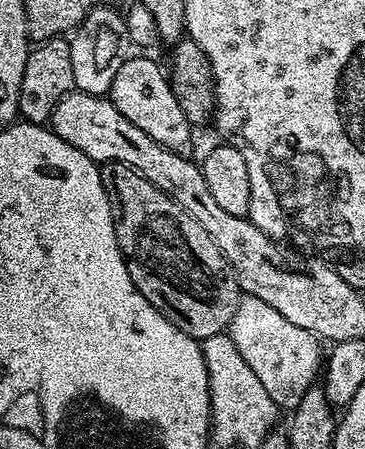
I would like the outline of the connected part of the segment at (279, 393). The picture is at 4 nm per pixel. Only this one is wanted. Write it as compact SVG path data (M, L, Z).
M243 295L238 302L236 317L232 317L228 334L244 357L245 364L256 373L257 380L279 409L293 409L300 405L304 393L320 375L324 355L318 352L318 336L308 333L308 329L300 329L300 325L292 325L292 321L280 317L272 305L264 305L260 297L251 295Z

